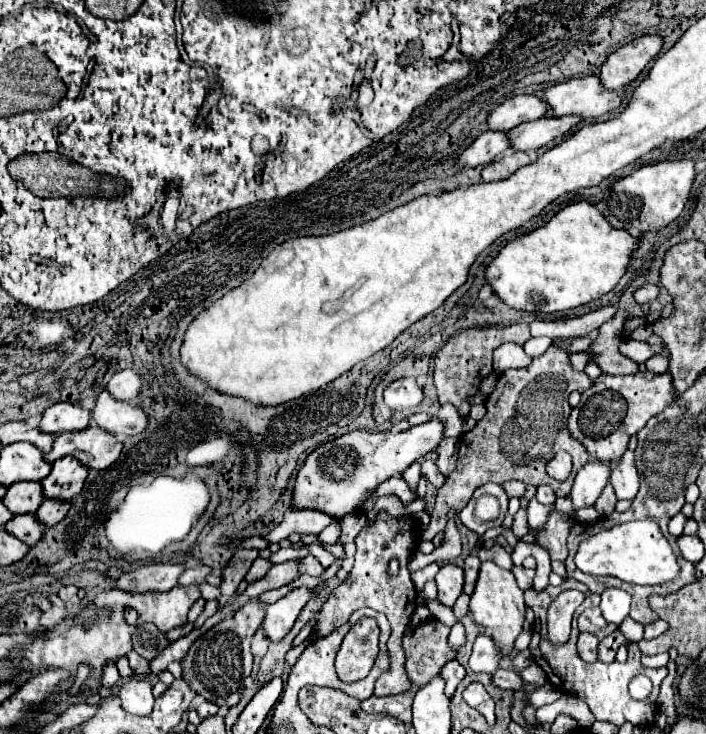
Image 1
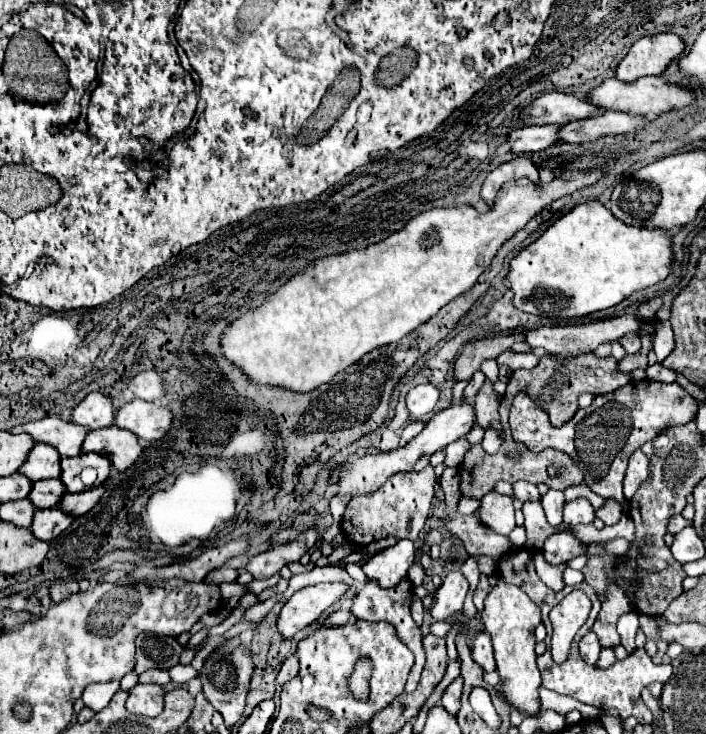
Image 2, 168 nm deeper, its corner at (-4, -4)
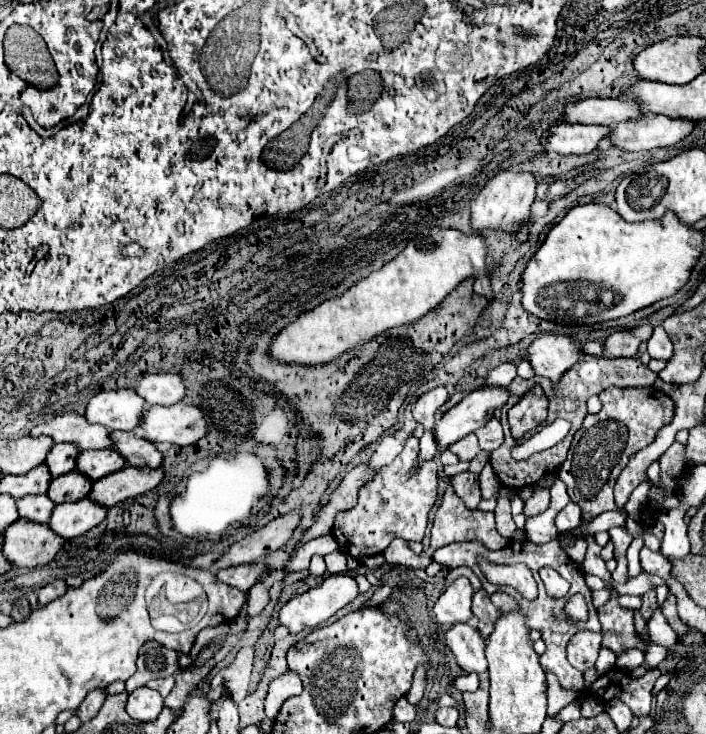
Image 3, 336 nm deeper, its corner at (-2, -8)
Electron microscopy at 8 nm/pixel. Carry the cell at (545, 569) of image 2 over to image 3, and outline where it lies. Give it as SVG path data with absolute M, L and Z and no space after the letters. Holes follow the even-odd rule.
M542 567L542 569L540 569L540 579L542 579L544 585L546 585L546 593L548 593L550 597L554 597L554 599L564 597L564 595L568 593L568 589L570 589L568 581L562 579L560 573L554 571L552 567Z

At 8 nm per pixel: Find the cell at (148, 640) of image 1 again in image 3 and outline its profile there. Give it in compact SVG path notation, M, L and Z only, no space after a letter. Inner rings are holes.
M146 641L140 647L138 661L136 661L136 673L126 681L126 691L132 693L138 687L144 687L146 681L176 675L180 671L178 665L178 653L174 649L166 649L164 645L156 641Z

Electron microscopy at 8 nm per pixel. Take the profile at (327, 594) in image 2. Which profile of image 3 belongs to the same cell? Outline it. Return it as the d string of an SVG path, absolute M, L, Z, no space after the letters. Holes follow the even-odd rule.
M338 573L338 575L328 575L320 585L308 589L306 593L290 599L282 609L280 609L280 625L288 627L290 633L300 633L310 627L318 627L326 623L336 611L340 611L344 605L348 605L354 597L358 595L358 585L352 575L348 573Z

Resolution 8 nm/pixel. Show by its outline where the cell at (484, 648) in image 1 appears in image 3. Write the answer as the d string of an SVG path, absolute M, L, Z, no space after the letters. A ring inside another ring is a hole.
M456 623L454 627L450 627L444 635L446 645L452 649L458 665L466 671L466 673L486 673L488 671L488 663L484 657L484 639L480 637L478 629L466 625L466 623Z

